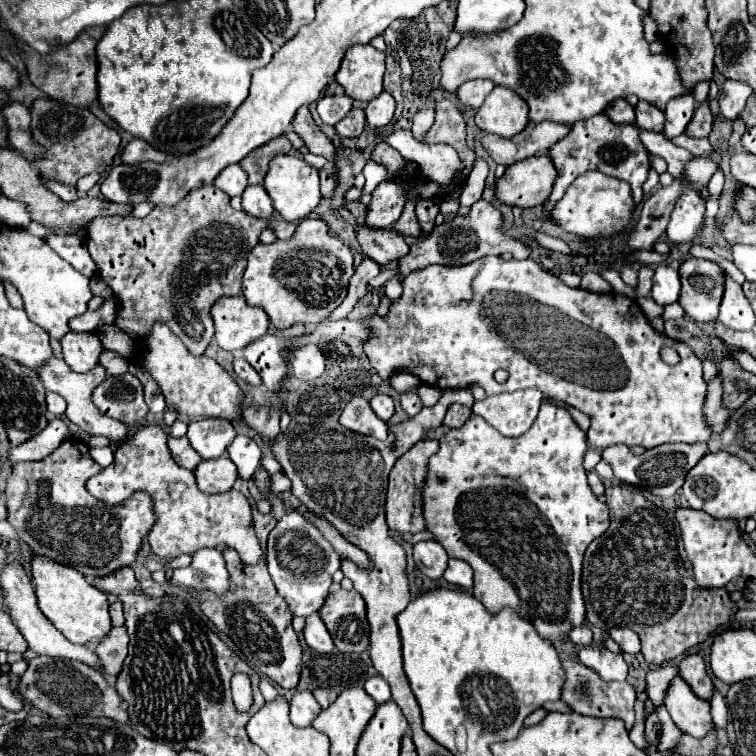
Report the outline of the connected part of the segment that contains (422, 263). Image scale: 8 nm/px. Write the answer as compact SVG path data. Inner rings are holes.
M486 199L476 201L470 207L470 213L466 217L456 215L450 219L450 227L454 235L448 235L448 221L438 225L432 235L418 239L412 247L410 253L406 257L400 259L400 275L406 277L410 271L428 267L430 263L448 263L448 265L464 265L470 261L476 261L484 255L502 255L502 253L510 253L514 259L526 259L530 257L530 247L526 247L524 243L520 243L518 239L506 237L498 231L498 227L502 225L502 215L498 209L494 209ZM446 239L450 239L450 243L446 243Z

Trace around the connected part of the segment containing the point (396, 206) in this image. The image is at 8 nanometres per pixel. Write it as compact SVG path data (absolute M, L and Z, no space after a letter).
M380 183L372 191L366 225L370 229L388 229L402 213L404 189L396 183Z

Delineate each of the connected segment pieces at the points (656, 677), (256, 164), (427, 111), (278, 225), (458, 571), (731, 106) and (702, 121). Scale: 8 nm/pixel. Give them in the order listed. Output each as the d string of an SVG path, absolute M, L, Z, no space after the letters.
M662 665L656 669L650 669L646 673L646 683L648 683L648 697L652 699L654 705L662 705L664 699L664 691L668 687L668 681L672 681L672 677L678 673L676 665Z
M280 135L264 145L260 145L260 149L254 149L252 153L248 153L248 157L244 157L244 161L240 161L242 169L248 173L248 183L256 185L264 181L266 169L268 169L268 161L280 153L288 153L292 149L290 141Z
M428 99L428 101L418 109L418 113L414 115L412 133L414 133L414 137L416 137L418 141L422 141L422 135L432 127L434 111L436 111L436 101L434 101L434 99Z
M268 217L268 223L270 223L270 227L274 227L274 229L276 229L278 239L288 239L288 237L296 231L296 225L294 225L294 223L288 223L288 221L284 221L284 219Z
M450 559L450 565L444 571L444 579L450 585L456 585L462 589L472 589L472 567L468 563L464 563L462 559Z
M726 79L720 89L720 97L718 97L720 113L726 119L736 119L740 115L740 111L744 109L744 103L750 93L752 93L752 89L748 87L748 83Z
M698 105L698 109L696 109L692 121L690 121L688 127L686 127L686 133L688 133L690 137L702 139L702 137L708 137L710 131L712 131L710 107L708 107L708 105Z

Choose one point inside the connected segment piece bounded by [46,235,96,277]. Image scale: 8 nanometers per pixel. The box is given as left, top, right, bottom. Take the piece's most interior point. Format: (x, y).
(71, 248)

